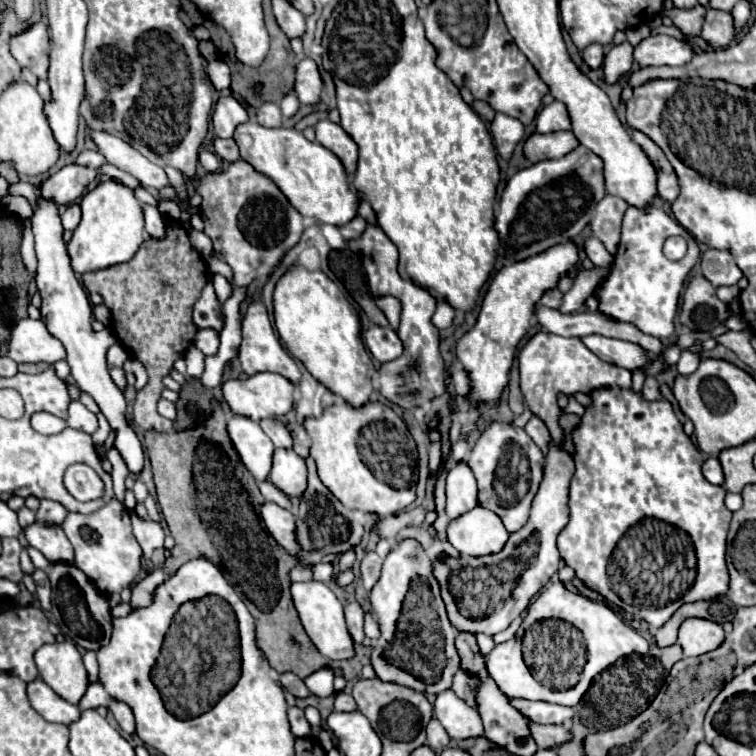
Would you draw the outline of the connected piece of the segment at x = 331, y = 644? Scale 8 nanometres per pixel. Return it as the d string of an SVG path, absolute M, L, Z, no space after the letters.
M293 582L291 584L291 598L297 608L299 620L311 638L311 642L317 646L317 650L329 658L329 660L343 660L353 656L353 640L347 632L345 618L343 618L343 604L337 600L337 596L331 592L331 588L323 582Z

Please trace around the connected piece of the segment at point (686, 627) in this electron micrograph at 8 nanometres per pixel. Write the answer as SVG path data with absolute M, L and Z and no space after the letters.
M689 618L679 628L677 642L681 644L685 656L699 656L705 652L715 650L721 646L725 634L721 624L713 620L701 620L701 618Z

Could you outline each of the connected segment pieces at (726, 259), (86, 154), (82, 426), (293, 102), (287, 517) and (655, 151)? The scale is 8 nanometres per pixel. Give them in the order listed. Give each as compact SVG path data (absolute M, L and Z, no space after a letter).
M707 250L701 258L701 270L713 286L731 286L743 276L731 254L723 250Z
M83 150L83 152L77 156L77 160L75 160L75 164L79 164L79 166L89 166L89 168L99 168L103 162L105 162L103 154L99 154L99 152L95 152L95 150Z
M79 400L71 402L71 406L69 406L69 420L67 420L67 424L69 424L71 428L83 430L83 432L87 432L87 434L93 434L93 432L99 430L99 420L97 420L97 416L95 416L91 410L87 410Z
M289 92L289 94L285 94L285 98L279 102L279 108L281 108L281 112L283 112L283 116L293 116L295 112L297 112L297 108L299 108L299 102L297 102L297 98L295 98L295 94L293 92Z
M263 502L261 504L261 518L265 518L265 526L269 534L275 538L285 552L295 556L299 560L301 554L301 544L297 540L297 524L295 524L295 514L287 508L281 508L275 502Z
M633 130L631 138L635 144L639 144L645 150L651 164L657 168L657 196L667 200L667 202L673 202L679 196L679 184L677 184L675 170L669 164L669 160L665 158L663 150L649 136L645 136L639 130Z

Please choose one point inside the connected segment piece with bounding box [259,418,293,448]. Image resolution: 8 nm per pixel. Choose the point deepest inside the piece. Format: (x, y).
(273, 428)

